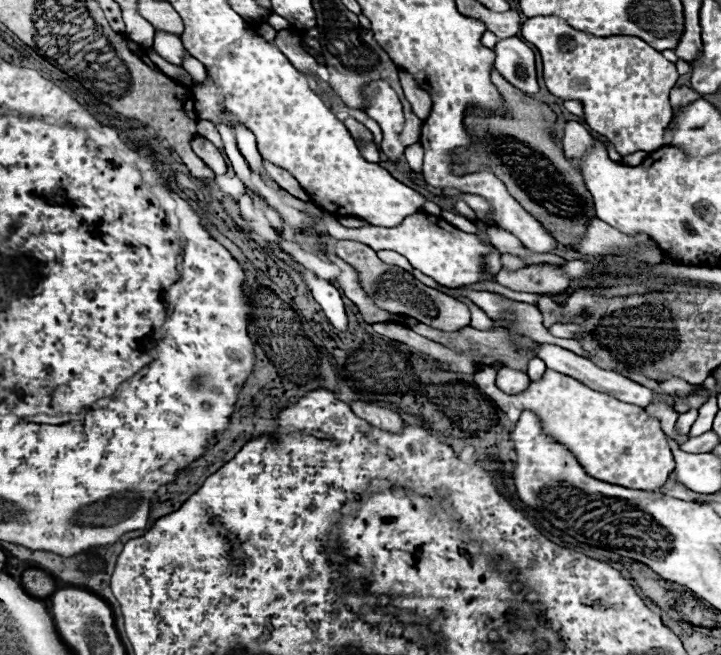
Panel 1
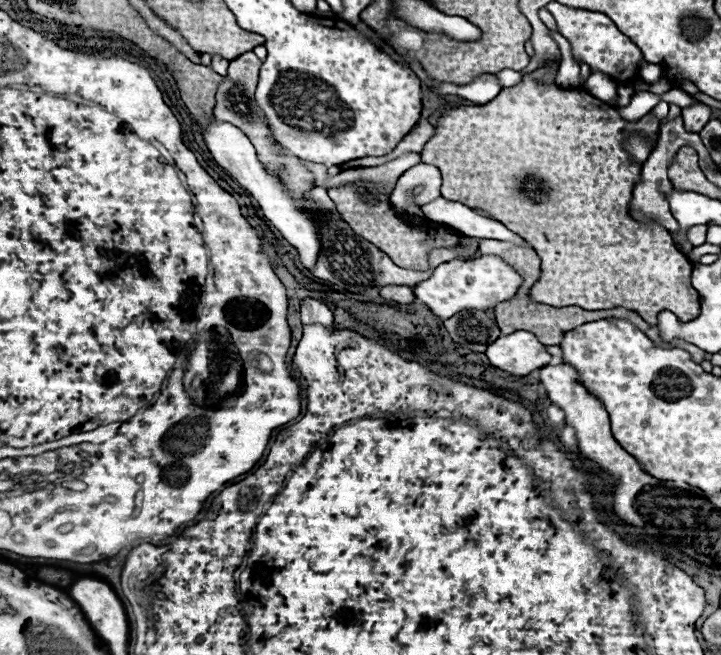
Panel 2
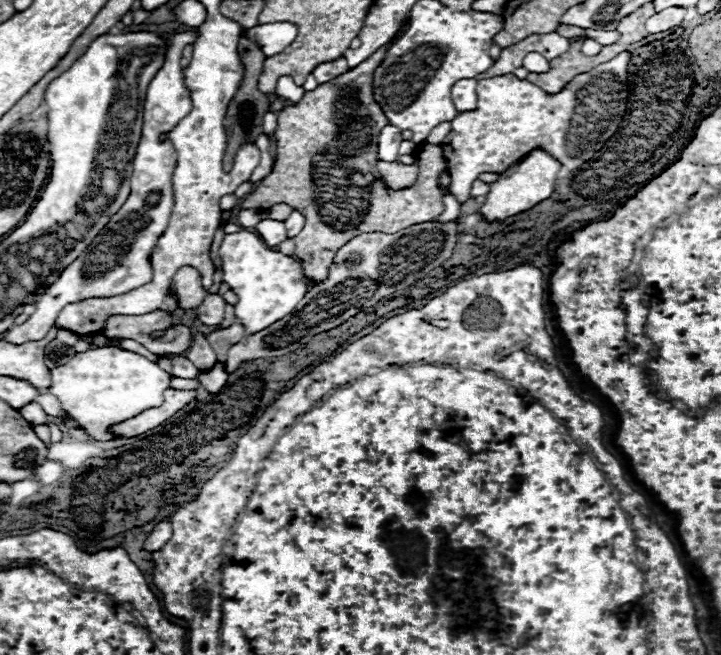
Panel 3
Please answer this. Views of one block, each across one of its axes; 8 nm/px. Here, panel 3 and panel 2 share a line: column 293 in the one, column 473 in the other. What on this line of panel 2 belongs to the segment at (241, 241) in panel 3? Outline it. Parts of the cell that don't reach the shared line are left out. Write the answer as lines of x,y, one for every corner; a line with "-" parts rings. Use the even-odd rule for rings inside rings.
476,256
472,260
450,260
436,266
432,276
416,286
414,294
438,318
448,320
462,310
494,310
500,302
512,300
522,282
520,274
500,256

